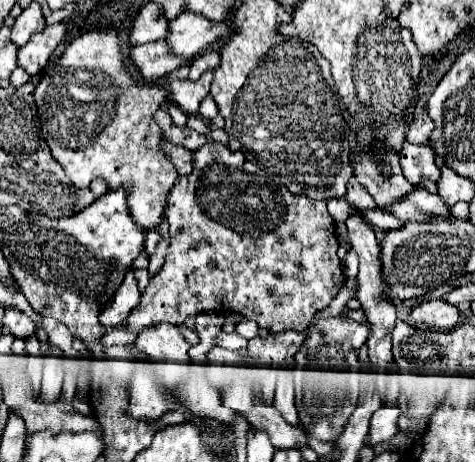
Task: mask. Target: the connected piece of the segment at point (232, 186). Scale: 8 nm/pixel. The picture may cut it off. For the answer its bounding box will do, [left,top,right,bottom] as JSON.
[125,140,345,332]

